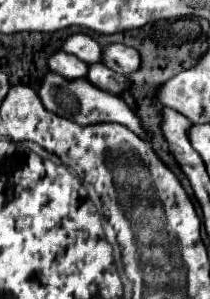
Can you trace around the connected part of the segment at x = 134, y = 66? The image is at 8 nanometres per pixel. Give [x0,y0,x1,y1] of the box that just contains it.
[102,43,140,75]

